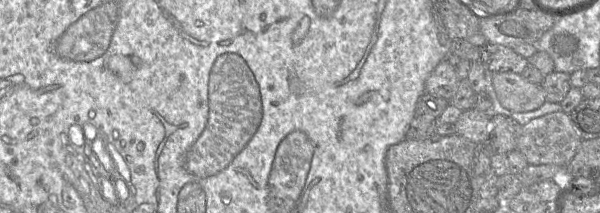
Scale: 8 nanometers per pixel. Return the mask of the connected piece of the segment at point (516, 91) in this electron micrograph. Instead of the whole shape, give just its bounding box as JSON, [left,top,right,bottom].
[493,72,546,113]

